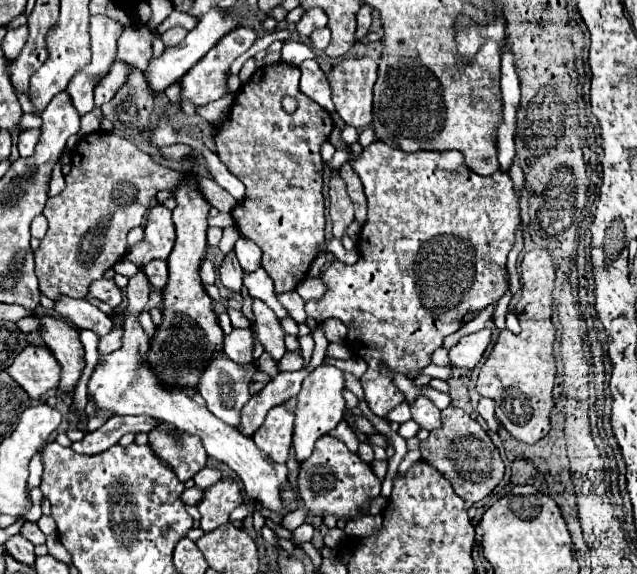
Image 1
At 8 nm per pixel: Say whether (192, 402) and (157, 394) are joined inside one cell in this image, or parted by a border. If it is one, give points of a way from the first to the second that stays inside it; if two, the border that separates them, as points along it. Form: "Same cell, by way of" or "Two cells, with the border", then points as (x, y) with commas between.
Same cell, by way of (179, 409)

